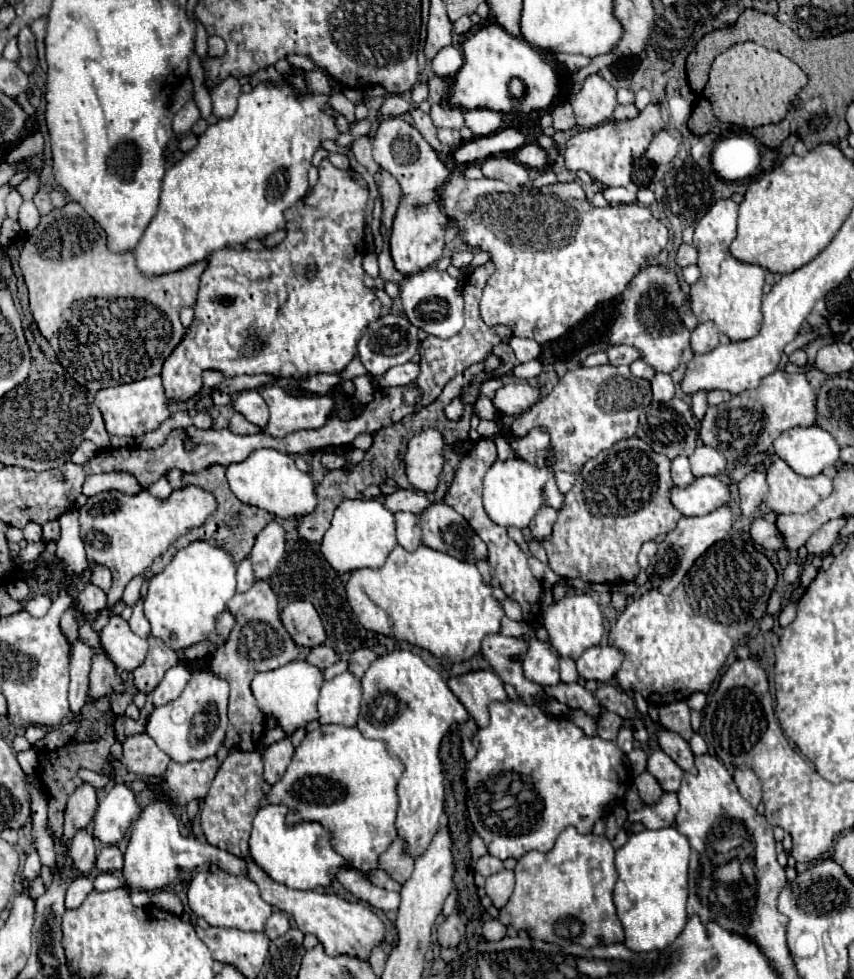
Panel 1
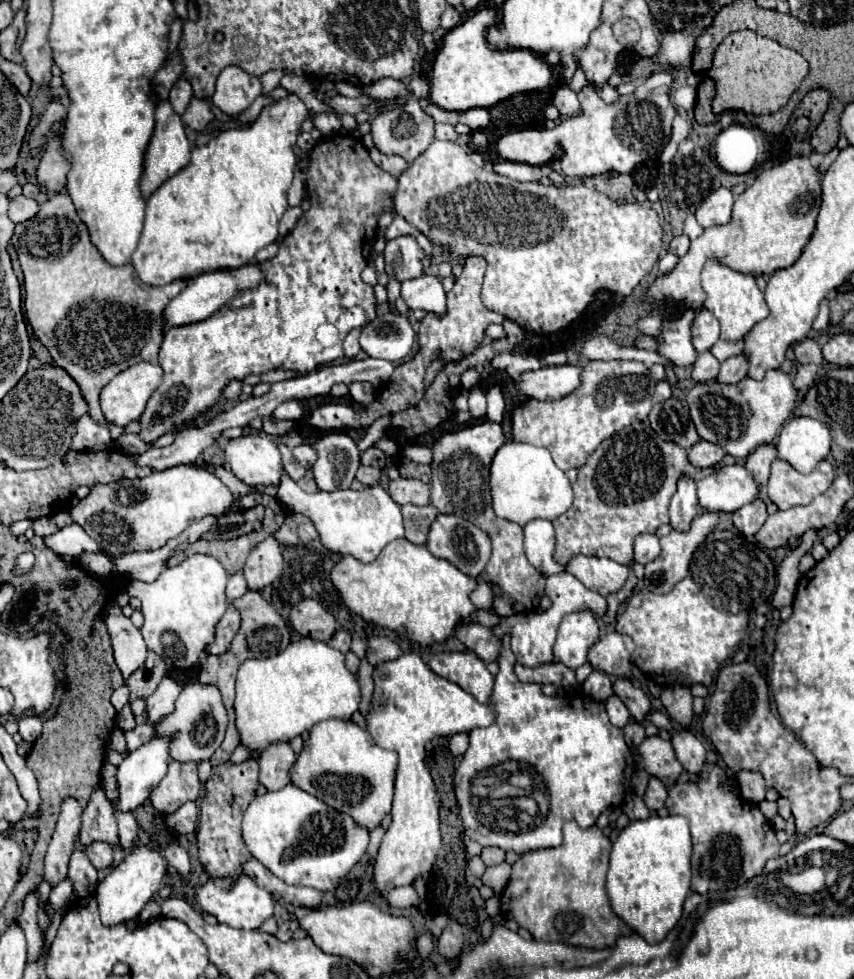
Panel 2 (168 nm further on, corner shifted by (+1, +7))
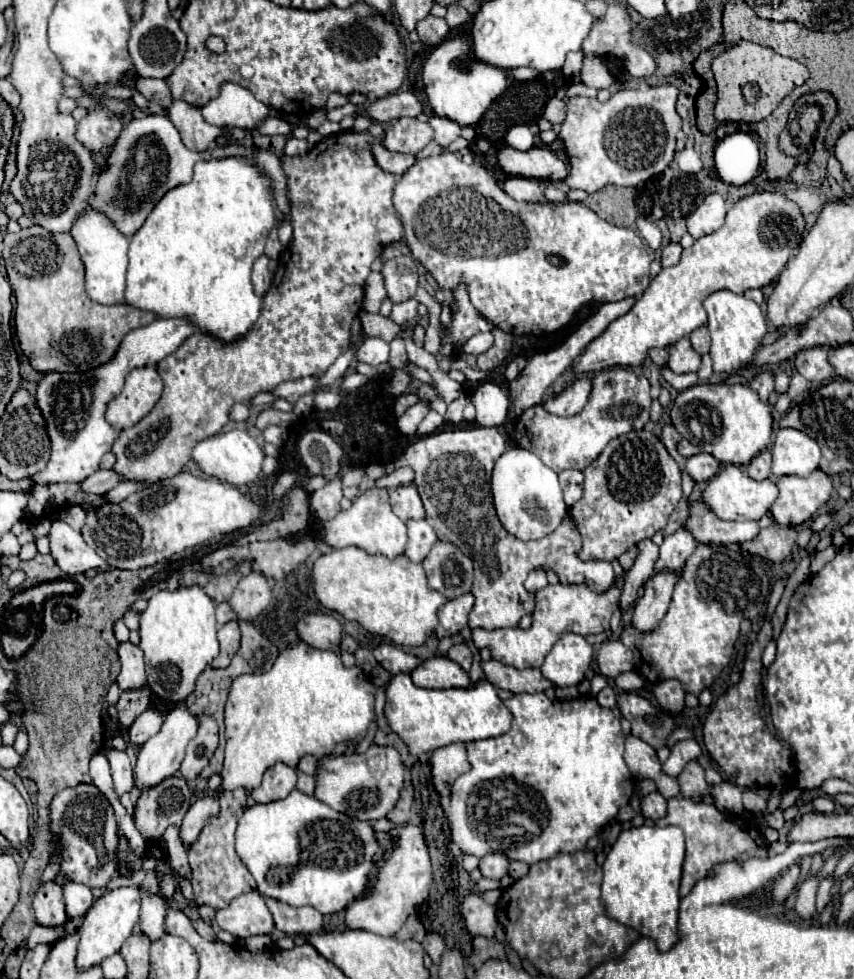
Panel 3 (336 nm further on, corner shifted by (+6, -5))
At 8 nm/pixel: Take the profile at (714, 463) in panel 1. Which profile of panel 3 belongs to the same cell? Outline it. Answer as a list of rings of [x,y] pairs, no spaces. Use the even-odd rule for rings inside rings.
[[[706,452],[690,456],[686,462],[686,472],[698,484],[708,482],[712,476],[716,476],[718,470],[720,470],[720,460],[716,460],[712,454],[706,454]]]

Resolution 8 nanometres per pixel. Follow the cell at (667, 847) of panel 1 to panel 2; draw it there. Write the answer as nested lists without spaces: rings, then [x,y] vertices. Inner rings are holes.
[[[649,816],[647,820],[631,822],[615,840],[607,872],[607,894],[613,912],[631,926],[633,932],[643,936],[649,944],[661,942],[679,922],[683,902],[691,888],[691,836],[689,822],[683,816]]]

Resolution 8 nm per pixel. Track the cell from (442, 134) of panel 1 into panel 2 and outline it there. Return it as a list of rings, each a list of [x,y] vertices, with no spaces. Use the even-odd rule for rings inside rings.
[[[435,124],[435,138],[437,140],[451,140],[451,142],[455,142],[457,136],[459,134],[455,132],[453,126],[449,126],[449,124]]]

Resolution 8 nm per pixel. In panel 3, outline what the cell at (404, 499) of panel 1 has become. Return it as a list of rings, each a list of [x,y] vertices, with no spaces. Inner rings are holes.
[[[414,484],[398,486],[390,492],[390,506],[392,512],[400,520],[410,520],[410,518],[424,518],[424,506],[418,496],[418,490]]]

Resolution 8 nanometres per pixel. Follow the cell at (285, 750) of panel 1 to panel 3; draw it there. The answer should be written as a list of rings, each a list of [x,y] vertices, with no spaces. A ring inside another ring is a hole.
[[[274,764],[264,772],[262,784],[252,790],[252,798],[258,804],[268,804],[286,798],[296,788],[296,770],[286,764]]]

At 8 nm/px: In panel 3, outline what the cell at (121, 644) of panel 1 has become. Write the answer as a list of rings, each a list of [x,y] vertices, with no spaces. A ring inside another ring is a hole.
[[[124,642],[118,648],[118,656],[122,662],[122,670],[118,676],[118,686],[122,690],[136,690],[146,686],[146,670],[144,670],[144,652],[130,644]]]

